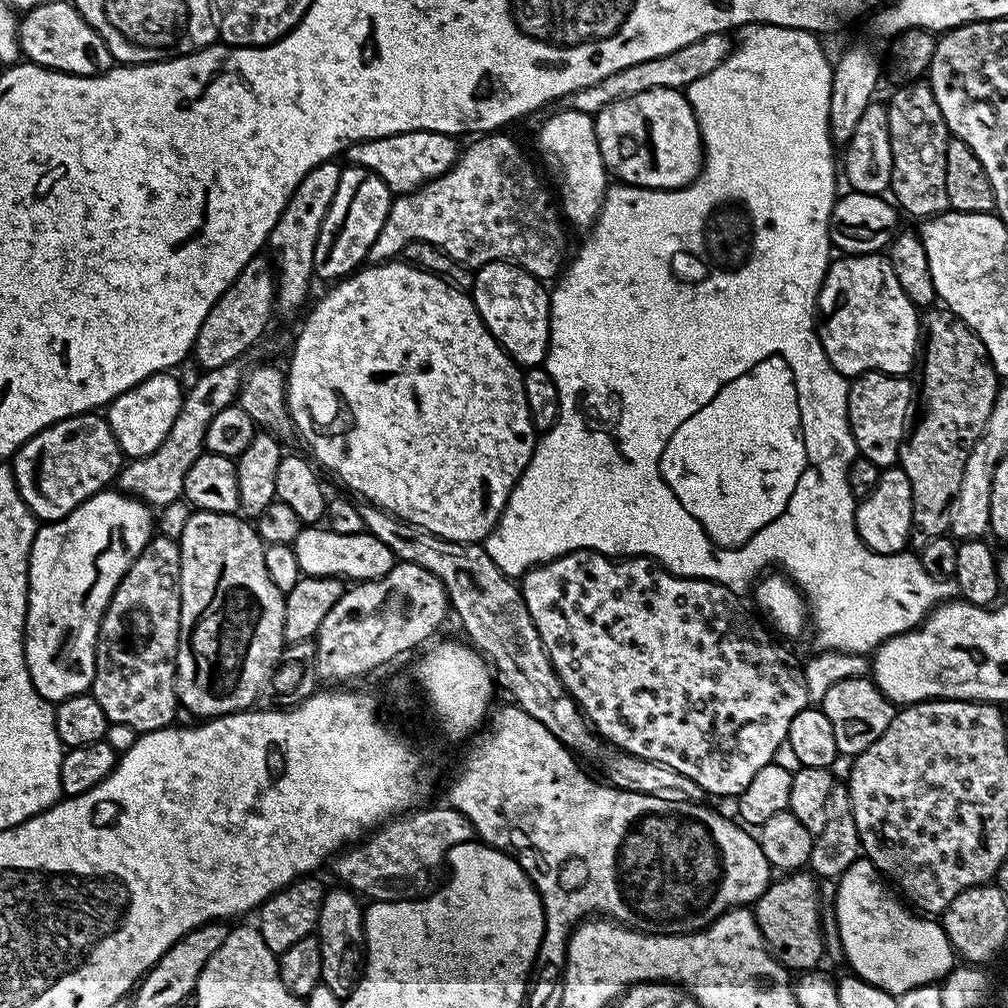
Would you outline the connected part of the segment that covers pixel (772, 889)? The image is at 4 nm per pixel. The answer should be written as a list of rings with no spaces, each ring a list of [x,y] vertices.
[[[796,870],[791,874],[784,874],[781,876],[784,876],[781,878],[781,880],[779,880],[779,878],[773,879],[771,883],[769,883],[767,890],[765,890],[764,893],[762,893],[754,902],[756,921],[758,922],[760,933],[764,939],[764,947],[767,948],[769,952],[771,952],[773,958],[777,960],[783,968],[788,969],[789,973],[803,974],[805,972],[811,972],[817,967],[817,965],[819,965],[816,963],[818,963],[819,960],[824,956],[824,932],[822,929],[820,929],[820,892],[818,889],[816,889],[816,883],[818,883],[818,880],[817,877],[808,870]]]

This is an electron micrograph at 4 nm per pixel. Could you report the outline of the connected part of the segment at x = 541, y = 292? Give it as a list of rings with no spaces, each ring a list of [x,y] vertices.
[[[496,260],[475,269],[470,295],[482,322],[511,360],[525,369],[545,363],[548,355],[550,292],[541,281],[517,264]]]

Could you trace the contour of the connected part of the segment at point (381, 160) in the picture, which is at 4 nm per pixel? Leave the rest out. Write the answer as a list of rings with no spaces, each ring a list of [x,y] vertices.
[[[426,130],[399,132],[393,136],[383,136],[373,140],[360,140],[346,149],[346,157],[348,156],[347,163],[349,165],[365,168],[374,174],[378,174],[378,178],[382,178],[382,182],[386,182],[386,186],[393,194],[403,194],[415,192],[422,185],[428,184],[432,180],[437,180],[439,176],[449,172],[456,165],[456,159],[462,151],[461,145],[458,146],[456,143],[458,143],[457,137],[448,136],[445,132],[427,132]]]

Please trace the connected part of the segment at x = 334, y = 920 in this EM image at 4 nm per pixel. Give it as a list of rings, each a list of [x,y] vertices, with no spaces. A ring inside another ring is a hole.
[[[344,886],[325,891],[318,935],[322,946],[322,982],[334,995],[341,998],[356,989],[364,974],[366,945],[364,942],[364,908],[359,904],[357,893]]]

